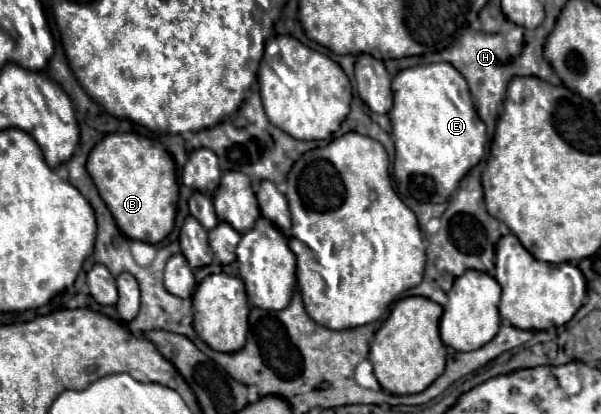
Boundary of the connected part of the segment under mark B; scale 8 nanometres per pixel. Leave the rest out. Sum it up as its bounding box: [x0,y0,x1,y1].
[87,133,179,243]

